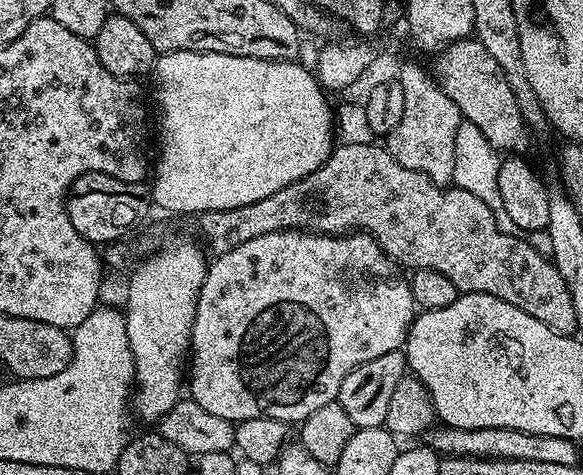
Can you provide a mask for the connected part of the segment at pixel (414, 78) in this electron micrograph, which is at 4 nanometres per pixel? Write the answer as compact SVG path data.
M401 63L398 77L402 86L402 122L386 137L388 153L402 162L406 170L426 174L436 184L452 184L454 174L454 138L458 135L458 126L462 117L458 106L450 102L447 94L436 83L436 77L420 64Z

